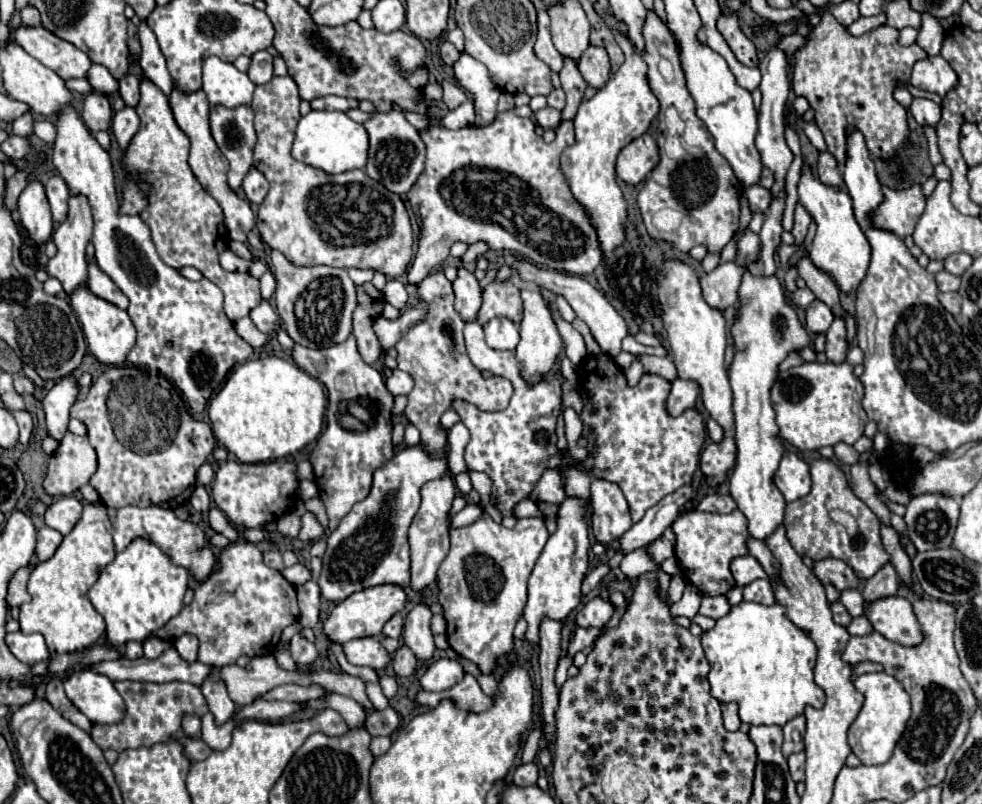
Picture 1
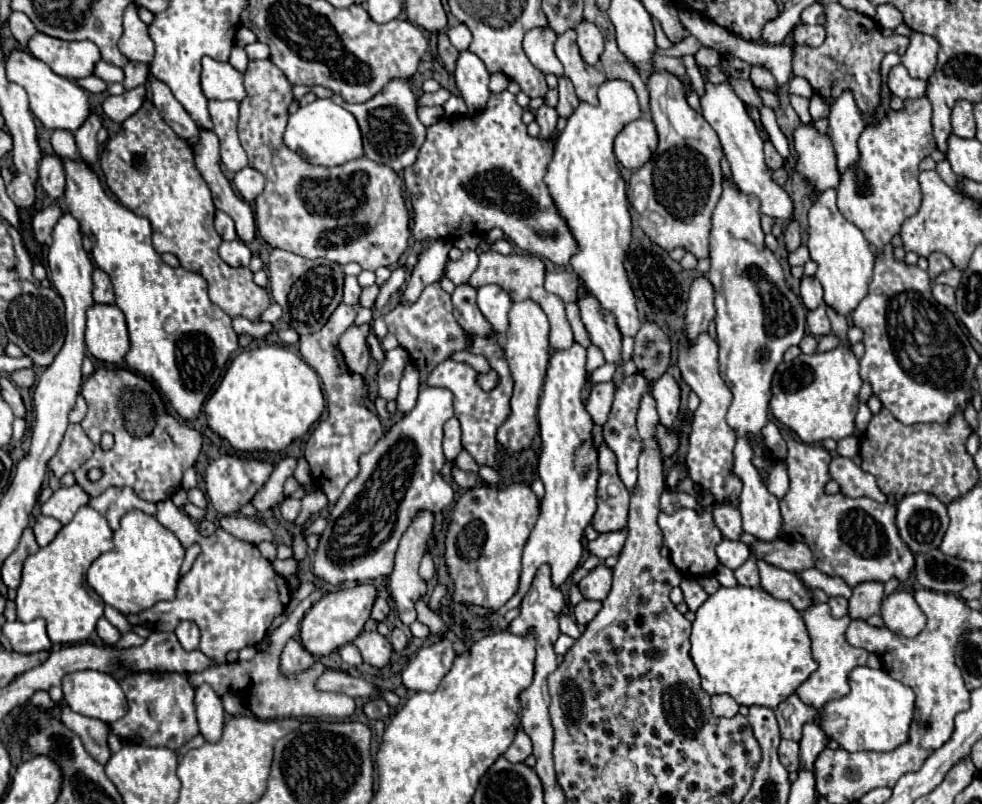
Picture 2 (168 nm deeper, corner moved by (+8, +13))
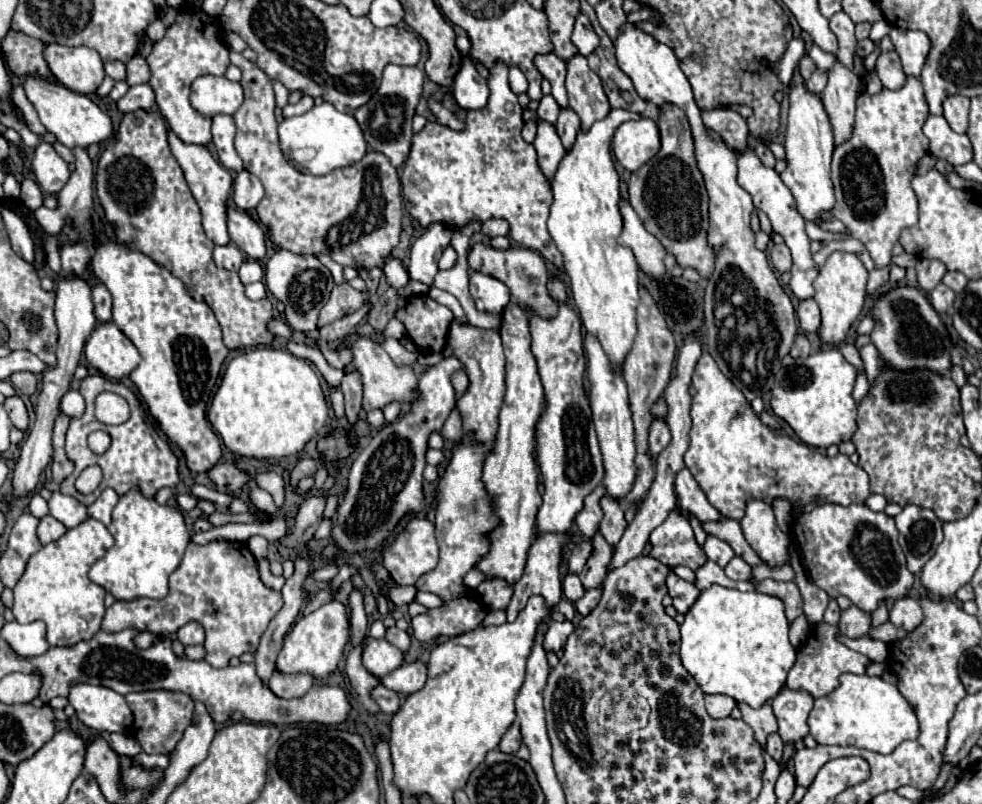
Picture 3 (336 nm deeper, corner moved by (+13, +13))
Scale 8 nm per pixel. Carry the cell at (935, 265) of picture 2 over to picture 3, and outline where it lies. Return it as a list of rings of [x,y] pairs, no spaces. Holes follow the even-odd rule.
[[[919,259],[917,261],[917,279],[919,279],[919,287],[929,293],[931,289],[935,289],[935,285],[943,279],[943,275],[947,273],[945,265],[941,261],[935,259]]]

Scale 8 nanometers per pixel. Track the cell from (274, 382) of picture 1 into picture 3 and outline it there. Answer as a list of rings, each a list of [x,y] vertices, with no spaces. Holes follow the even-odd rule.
[[[253,347],[227,365],[207,419],[233,453],[281,459],[299,453],[325,425],[327,413],[319,377],[305,359],[273,347]]]

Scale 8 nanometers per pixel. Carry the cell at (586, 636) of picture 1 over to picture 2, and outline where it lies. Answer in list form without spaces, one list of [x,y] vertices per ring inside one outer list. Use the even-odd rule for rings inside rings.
[[[584,599],[574,607],[574,617],[580,625],[586,625],[588,621],[592,621],[596,617],[596,613],[602,609],[600,601],[592,601],[592,599]]]

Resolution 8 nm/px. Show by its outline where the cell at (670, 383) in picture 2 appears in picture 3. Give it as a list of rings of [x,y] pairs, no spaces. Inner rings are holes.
[[[655,417],[653,425],[651,425],[651,431],[649,431],[649,453],[653,457],[657,457],[667,447],[669,441],[671,441],[671,431],[669,431],[665,419]]]

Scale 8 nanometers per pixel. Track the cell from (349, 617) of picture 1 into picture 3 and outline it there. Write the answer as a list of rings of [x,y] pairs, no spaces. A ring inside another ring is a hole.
[[[331,601],[295,621],[277,657],[277,667],[283,673],[311,673],[317,679],[325,679],[331,671],[337,669],[337,663],[343,655],[347,641],[349,641],[347,607],[341,601]]]

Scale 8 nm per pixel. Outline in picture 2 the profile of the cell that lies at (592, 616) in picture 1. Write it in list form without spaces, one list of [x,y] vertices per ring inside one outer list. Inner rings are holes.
[[[600,563],[598,567],[594,567],[580,583],[578,589],[586,599],[596,599],[596,601],[604,601],[604,597],[610,593],[610,585],[612,585],[612,569],[606,567],[604,563]]]

